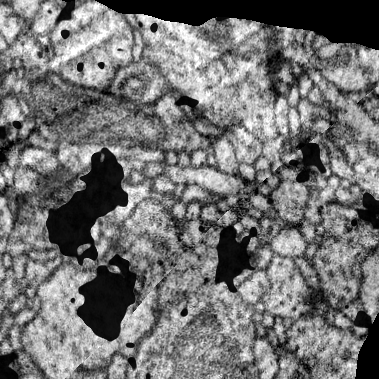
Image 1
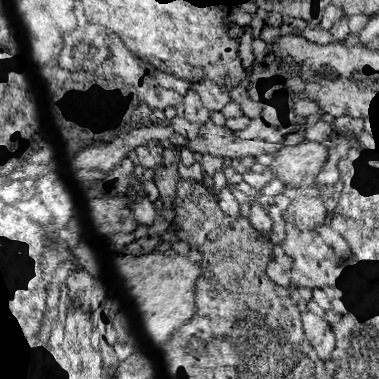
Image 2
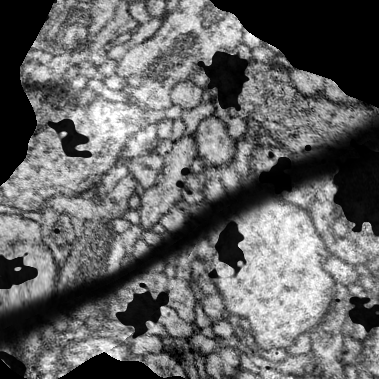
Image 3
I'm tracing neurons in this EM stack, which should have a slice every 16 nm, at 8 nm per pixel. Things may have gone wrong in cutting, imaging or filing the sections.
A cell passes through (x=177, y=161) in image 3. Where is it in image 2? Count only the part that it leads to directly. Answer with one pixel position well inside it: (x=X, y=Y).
(x=227, y=148)

